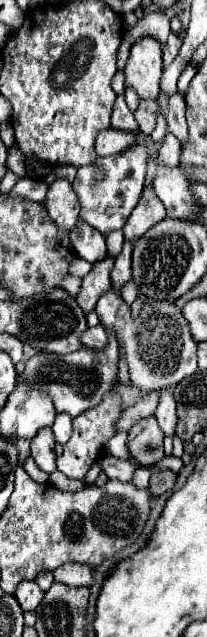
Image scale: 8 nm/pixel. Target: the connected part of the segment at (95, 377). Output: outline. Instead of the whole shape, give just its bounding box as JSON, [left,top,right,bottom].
[21,329,119,417]

